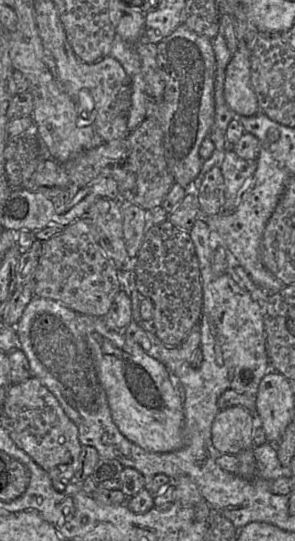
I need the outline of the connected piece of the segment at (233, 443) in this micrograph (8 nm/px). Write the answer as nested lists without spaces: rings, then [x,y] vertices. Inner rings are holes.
[[[242,406],[220,410],[212,425],[212,441],[221,454],[237,455],[243,450],[254,448],[253,417]]]

